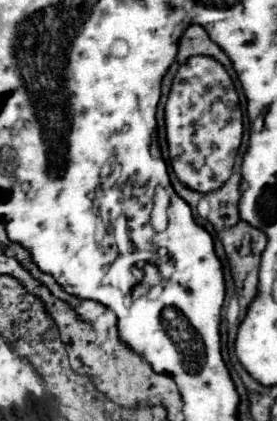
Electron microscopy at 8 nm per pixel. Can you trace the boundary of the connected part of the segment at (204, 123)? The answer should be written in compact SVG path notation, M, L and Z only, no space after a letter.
M202 55L190 57L190 61L180 65L166 101L168 155L176 177L198 193L220 189L232 173L242 129L238 93L226 69L212 57Z

